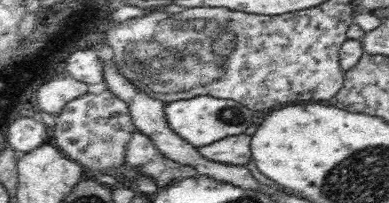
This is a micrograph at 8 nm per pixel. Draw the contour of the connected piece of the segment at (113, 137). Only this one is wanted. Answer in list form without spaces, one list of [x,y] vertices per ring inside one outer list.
[[[106,90],[97,95],[88,93],[67,102],[56,116],[56,125],[51,130],[49,142],[84,168],[104,173],[107,170],[128,168],[128,142],[136,130],[126,103]]]

